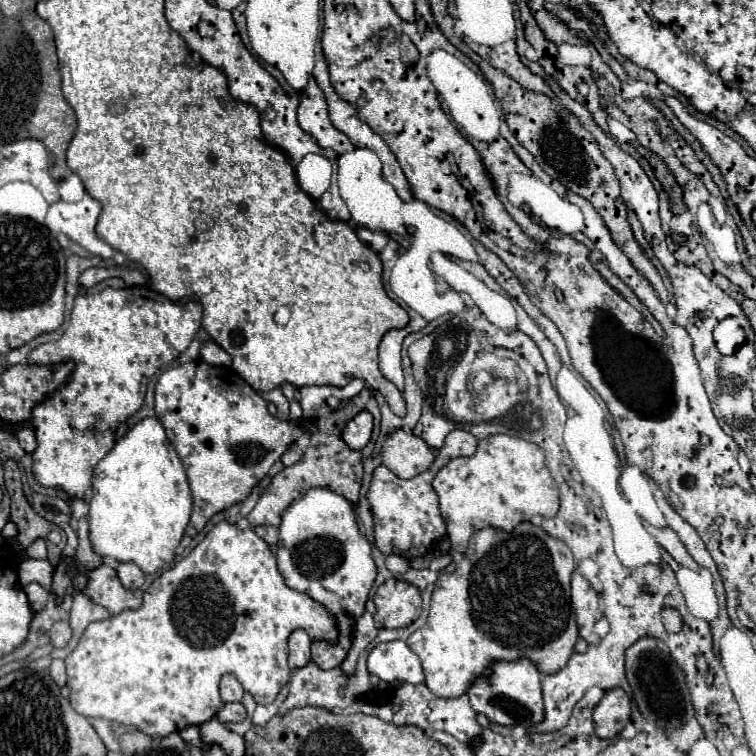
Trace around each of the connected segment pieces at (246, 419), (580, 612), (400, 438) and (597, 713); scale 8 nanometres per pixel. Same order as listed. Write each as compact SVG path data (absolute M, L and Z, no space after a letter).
M200 359L188 361L180 367L166 369L156 383L156 417L162 419L162 427L176 453L180 455L188 483L192 489L192 517L186 529L186 535L196 537L204 525L218 511L228 509L234 503L244 501L258 481L270 471L270 467L306 433L304 421L280 421L266 411L266 401L256 393L234 369L230 367L212 367Z
M578 571L572 573L572 612L578 621L580 637L588 645L598 645L600 637L594 633L594 623L602 619L600 597Z
M398 429L386 437L382 445L382 461L400 479L412 479L430 469L434 453L420 437Z
M610 689L594 707L594 731L600 739L614 739L630 721L630 697L624 689Z

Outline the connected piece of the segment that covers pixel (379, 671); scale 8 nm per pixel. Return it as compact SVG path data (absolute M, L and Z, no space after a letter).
M404 641L378 643L368 655L368 671L386 683L424 683L420 659Z

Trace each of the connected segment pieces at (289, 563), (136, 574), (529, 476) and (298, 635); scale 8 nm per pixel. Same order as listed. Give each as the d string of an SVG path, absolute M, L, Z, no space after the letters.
M310 489L282 515L276 559L278 569L290 589L308 593L308 597L320 601L320 605L324 605L324 609L336 617L340 637L336 643L312 641L312 661L320 669L338 667L352 645L350 625L364 613L368 593L376 579L372 547L368 539L360 535L358 517L352 503L330 489Z
M120 563L118 565L118 577L126 589L140 589L144 583L144 573L136 563Z
M492 435L478 441L478 451L472 457L448 461L434 477L432 487L440 499L450 549L460 555L478 529L492 525L510 533L518 523L530 521L534 515L554 517L560 507L558 485L544 463L544 451L512 435Z
M296 629L292 631L292 635L288 637L288 647L290 647L290 667L302 667L310 661L310 637L304 629Z

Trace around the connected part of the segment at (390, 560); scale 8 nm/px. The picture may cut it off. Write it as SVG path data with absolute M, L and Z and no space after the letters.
M388 555L388 557L386 557L386 567L388 567L392 573L400 575L400 573L406 573L406 571L410 569L410 563L408 563L404 557L400 557L400 555Z

